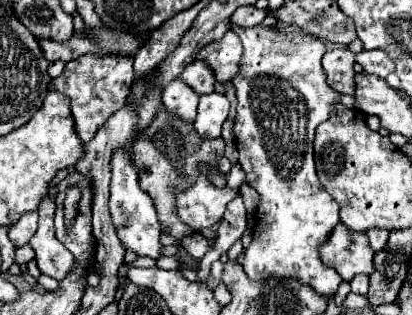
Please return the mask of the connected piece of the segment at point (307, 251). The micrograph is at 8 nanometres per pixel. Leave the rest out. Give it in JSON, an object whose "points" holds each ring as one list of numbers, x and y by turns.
{"points":[[274,25,274,27,238,27,232,29,242,45,244,53,240,59,240,69,232,79,238,97,236,109,236,147,240,153,240,165,246,173,246,183,254,187,260,195,260,203,254,215,254,229,252,229,252,243,246,249,242,267,252,281,262,279,296,279,302,285,312,287,322,297,330,299,338,285,340,277,334,269,326,267,320,261,318,247,330,237,338,219,338,203,322,189,316,167,314,167,314,131,320,123,330,119,332,105,338,103,338,91,330,89,326,83,326,75,322,71,320,59,326,53,326,45,322,39,316,39,294,25]]}

